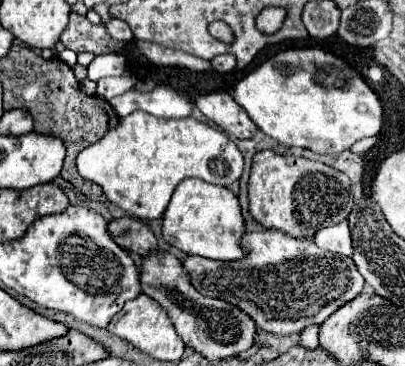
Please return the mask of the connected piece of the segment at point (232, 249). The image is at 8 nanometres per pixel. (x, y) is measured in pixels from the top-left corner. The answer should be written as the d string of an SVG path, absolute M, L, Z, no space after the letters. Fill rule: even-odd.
M188 178L180 182L172 194L164 214L162 236L170 246L176 246L186 254L204 256L210 260L240 260L246 256L244 248L240 246L244 230L242 208L232 190L206 184L198 178Z

